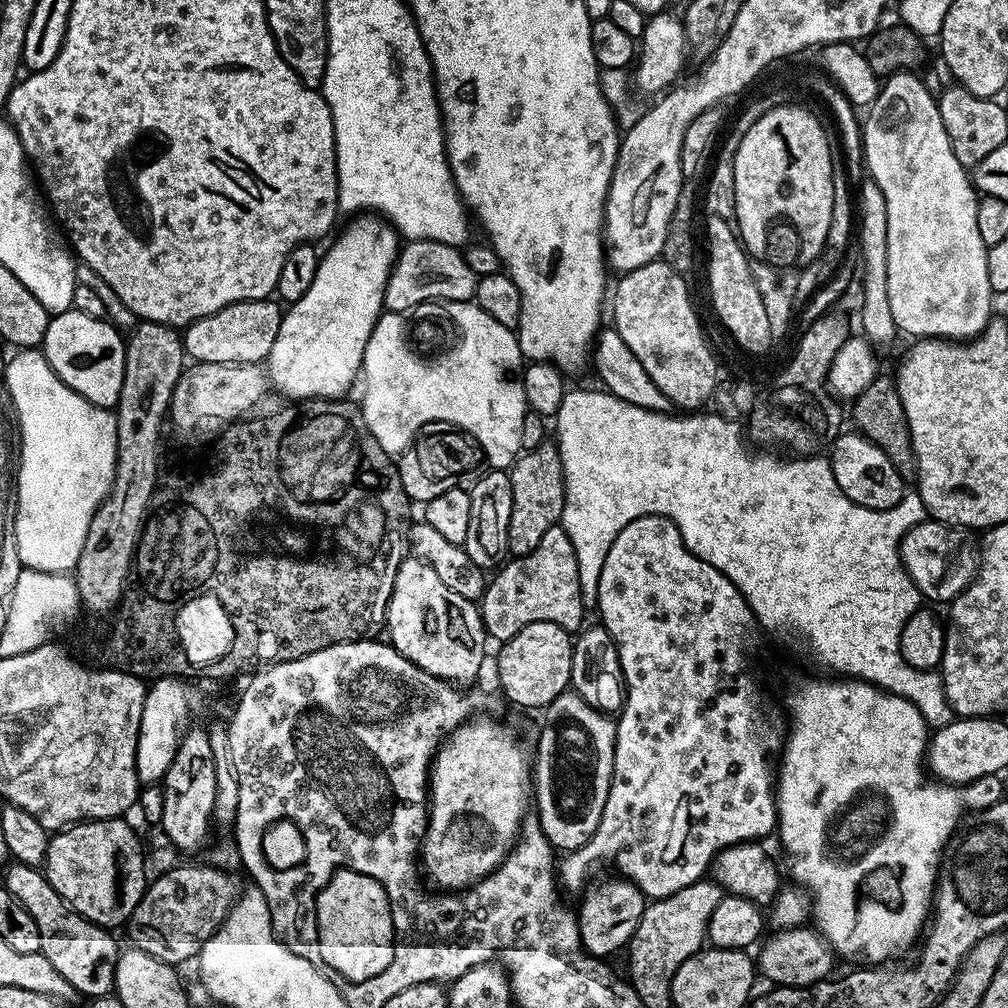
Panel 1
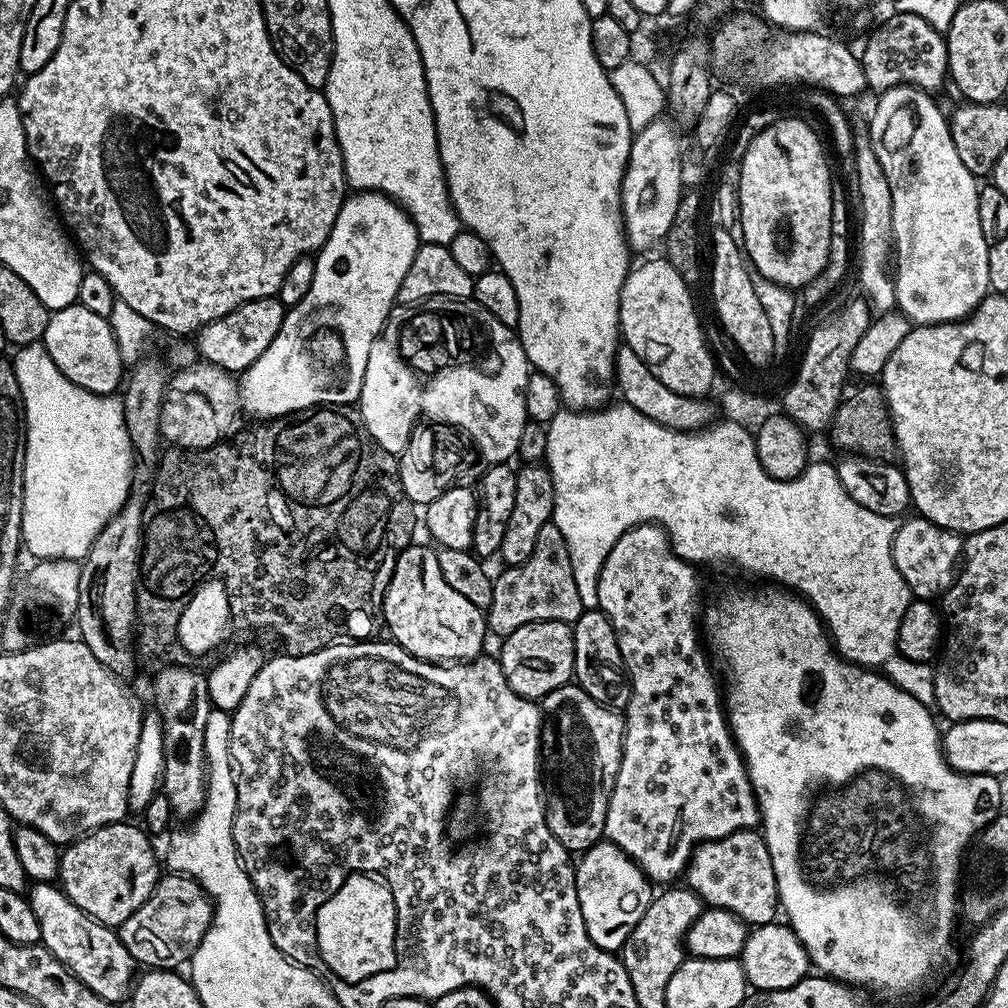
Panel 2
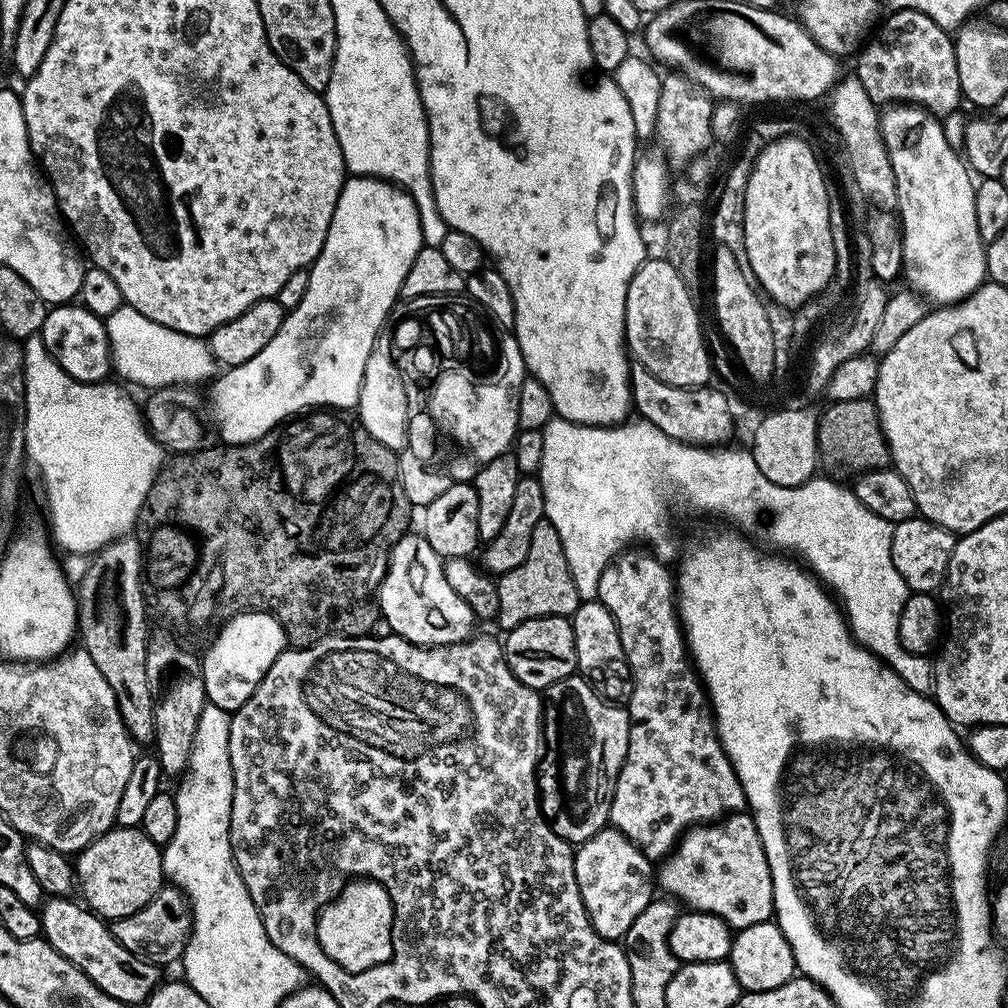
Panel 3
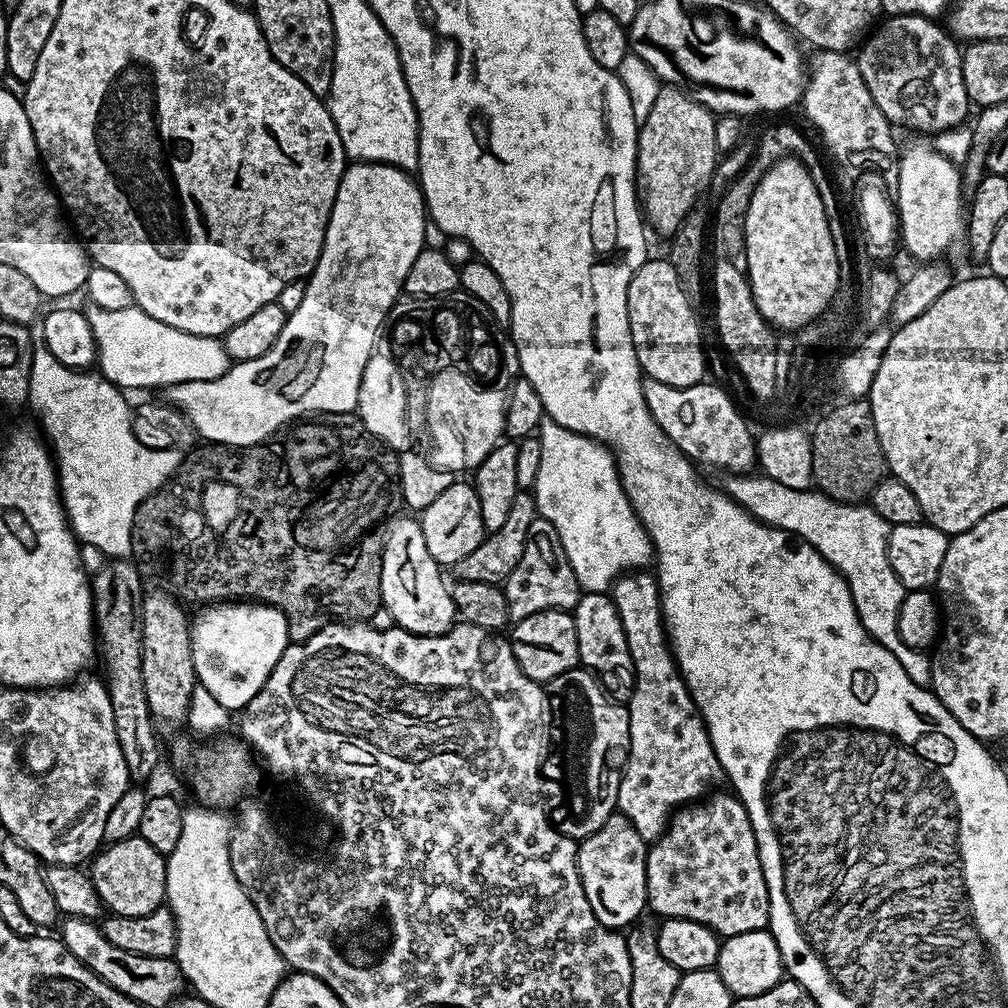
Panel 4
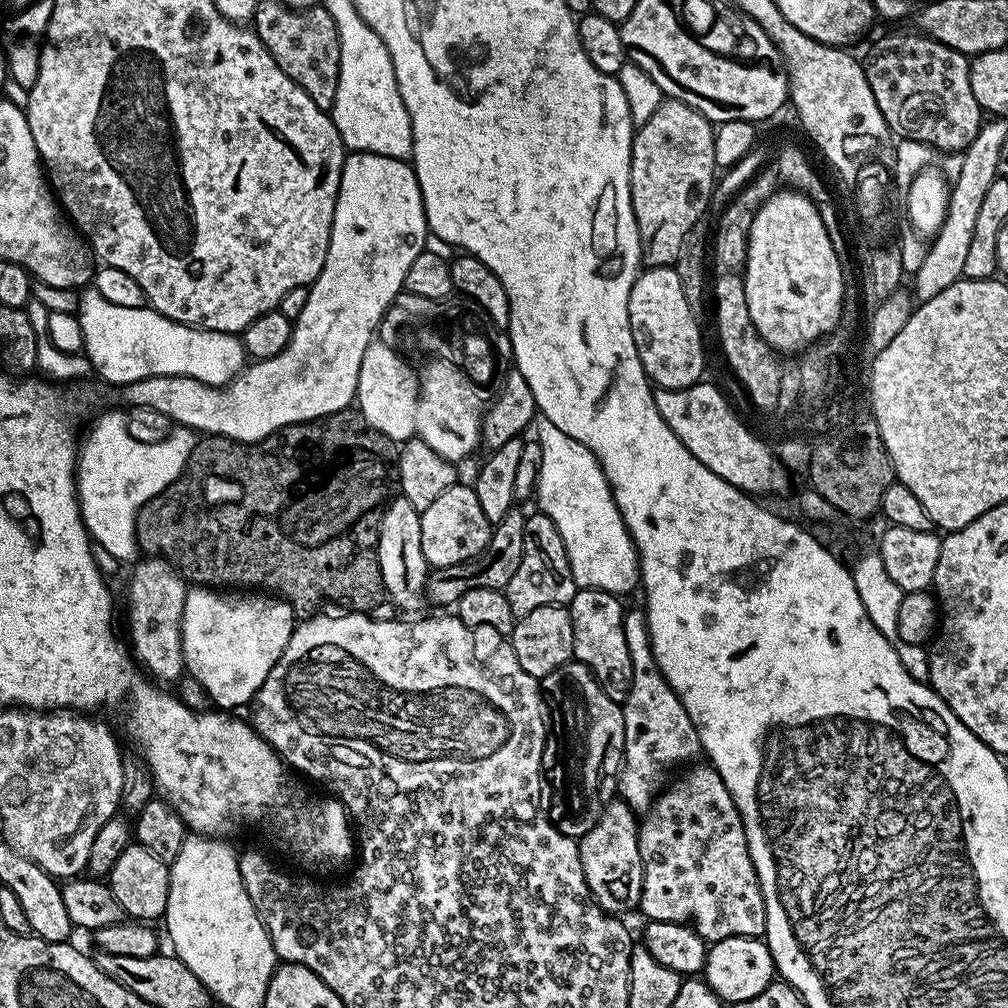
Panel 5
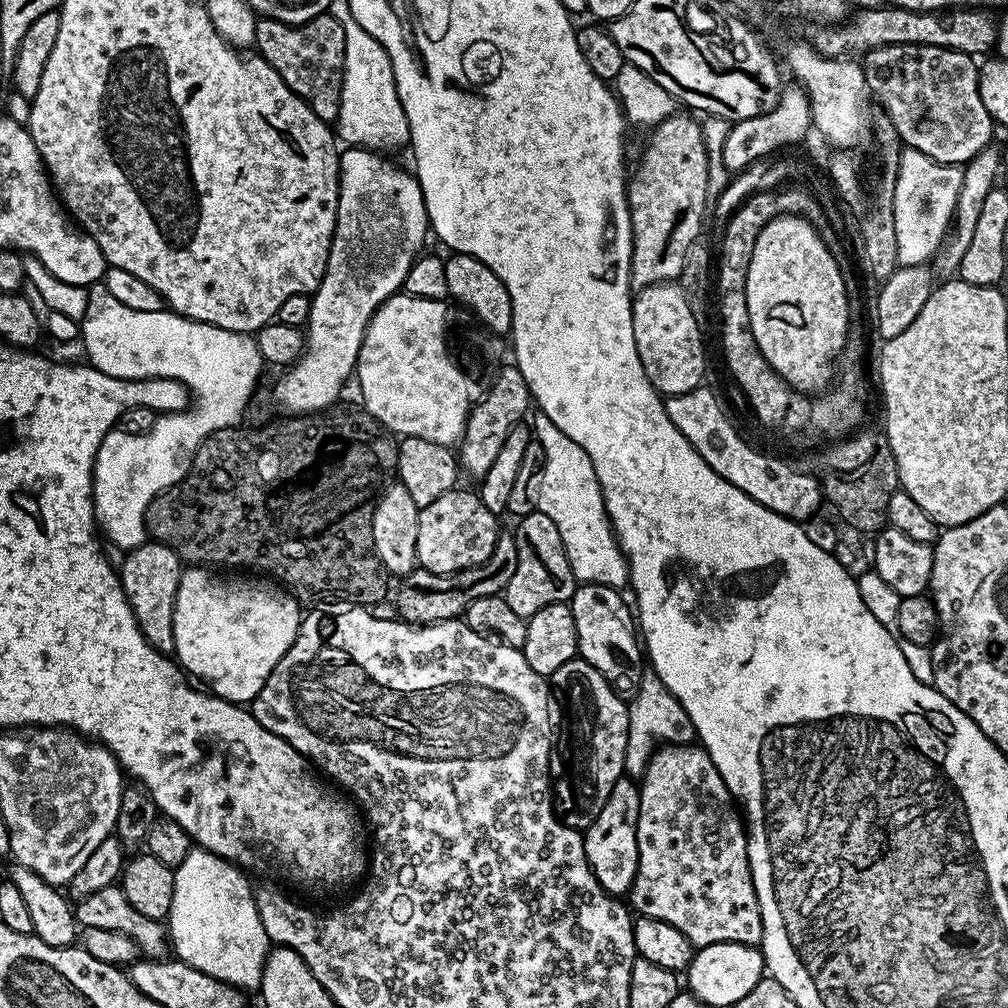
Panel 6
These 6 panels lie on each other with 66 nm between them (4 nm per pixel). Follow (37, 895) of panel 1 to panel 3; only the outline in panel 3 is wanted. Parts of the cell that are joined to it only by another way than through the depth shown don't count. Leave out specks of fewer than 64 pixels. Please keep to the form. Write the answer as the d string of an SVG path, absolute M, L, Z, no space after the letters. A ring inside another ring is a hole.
M63 896L45 899L39 909L43 939L58 950L62 958L78 966L78 970L82 970L82 974L86 974L86 978L98 986L98 990L110 994L110 998L118 998L118 1002L126 1002L129 1006L143 1005L161 983L161 969L148 960L130 954L130 950L126 950L126 946L114 938L111 927L101 917L83 903L75 904L74 901Z

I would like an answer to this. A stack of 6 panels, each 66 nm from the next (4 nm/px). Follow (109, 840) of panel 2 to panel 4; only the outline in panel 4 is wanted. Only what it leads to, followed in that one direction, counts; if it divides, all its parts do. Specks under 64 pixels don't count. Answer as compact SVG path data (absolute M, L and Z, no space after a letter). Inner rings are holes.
M139 834L101 847L91 861L90 875L101 905L113 916L145 916L165 903L166 857Z

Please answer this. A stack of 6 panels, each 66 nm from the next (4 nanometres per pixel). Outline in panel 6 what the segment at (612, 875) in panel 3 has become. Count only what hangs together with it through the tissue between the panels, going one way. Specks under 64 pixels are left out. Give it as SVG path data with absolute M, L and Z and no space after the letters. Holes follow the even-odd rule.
M622 778L614 782L614 790L608 792L602 814L583 833L584 849L594 878L612 896L624 898L632 891L632 883L638 870L638 838L636 823L640 813L640 790L637 781Z

